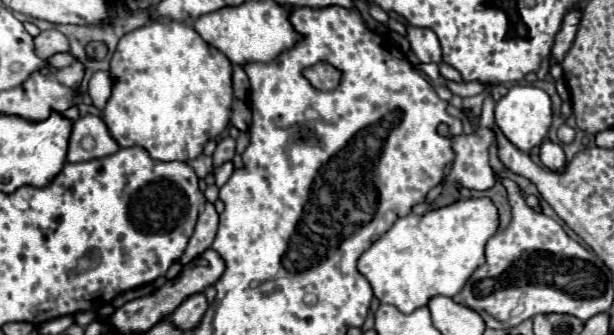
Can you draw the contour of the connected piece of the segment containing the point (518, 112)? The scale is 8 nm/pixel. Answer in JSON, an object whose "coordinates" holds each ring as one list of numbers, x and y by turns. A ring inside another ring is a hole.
{"coordinates":[[514,85,508,91,508,95,504,95,496,103,494,117,496,117,496,125,506,135,506,139,520,151,530,153,530,149,540,145,548,133,548,127,552,123,552,103,542,89,536,89,532,85]]}

